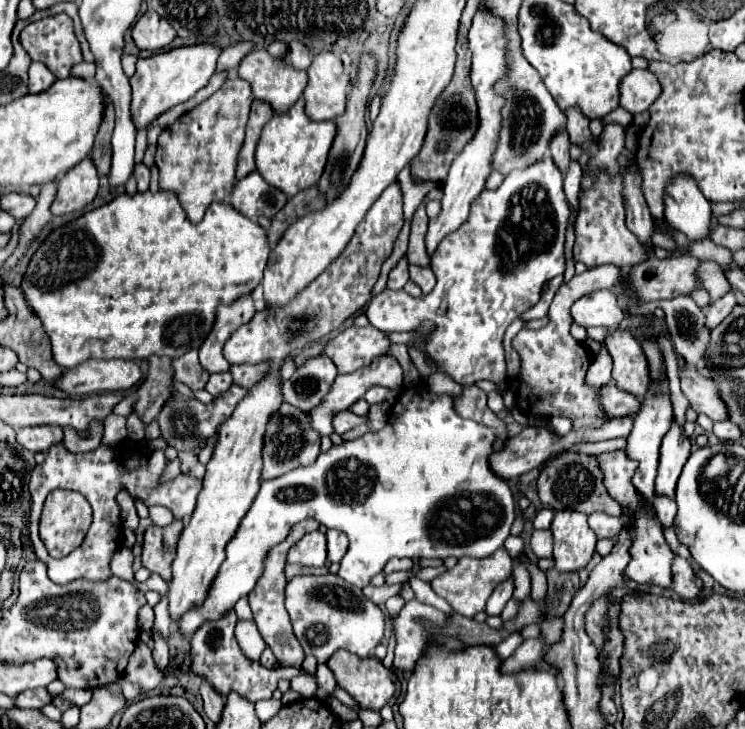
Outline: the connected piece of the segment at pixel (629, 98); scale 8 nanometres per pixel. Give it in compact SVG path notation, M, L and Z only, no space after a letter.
M631 70L619 82L619 106L631 114L647 110L659 96L661 86L653 72Z

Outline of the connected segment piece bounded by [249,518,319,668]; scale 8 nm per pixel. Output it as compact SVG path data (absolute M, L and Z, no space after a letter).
M303 520L299 524L295 524L287 538L283 542L279 542L277 546L273 546L269 552L267 552L267 558L265 558L265 570L263 570L263 576L259 578L259 582L255 584L255 590L251 590L249 594L249 606L253 610L253 616L255 616L255 622L257 622L257 628L263 636L263 640L267 642L267 646L273 650L273 654L277 656L277 660L283 664L283 666L295 666L299 668L301 662L303 662L303 648L301 644L297 642L295 634L293 634L293 626L291 626L291 620L289 620L289 614L285 610L285 586L287 586L287 578L285 578L285 558L287 558L287 552L289 548L299 542L307 532L313 532L319 528L319 522L315 520Z

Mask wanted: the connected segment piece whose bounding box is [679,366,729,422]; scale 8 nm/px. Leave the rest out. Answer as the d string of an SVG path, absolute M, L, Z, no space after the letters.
M687 366L679 372L679 376L681 390L697 414L707 414L713 422L729 420L729 408L711 376L705 376L695 366Z

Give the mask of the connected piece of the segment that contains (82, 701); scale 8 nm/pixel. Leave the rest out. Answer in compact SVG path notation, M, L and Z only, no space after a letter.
M69 690L69 702L77 704L77 706L85 706L91 700L91 692L89 690Z

